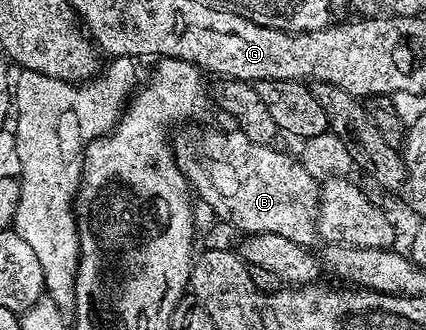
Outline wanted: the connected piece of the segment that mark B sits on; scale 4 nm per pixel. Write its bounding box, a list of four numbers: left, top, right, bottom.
[172,126,320,246]

